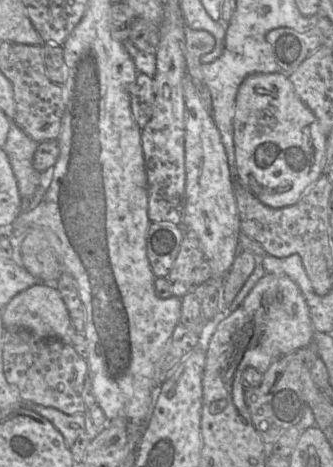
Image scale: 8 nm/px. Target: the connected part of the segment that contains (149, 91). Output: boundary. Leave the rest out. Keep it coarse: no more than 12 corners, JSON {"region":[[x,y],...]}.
{"region":[[138,73],[131,89],[131,113],[140,129],[151,119],[153,78]]}

